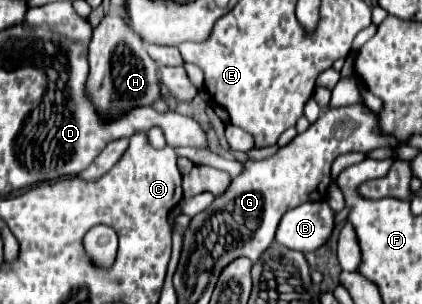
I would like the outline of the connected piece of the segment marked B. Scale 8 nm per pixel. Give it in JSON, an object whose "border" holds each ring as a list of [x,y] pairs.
{"border":[[[326,200],[306,202],[284,214],[276,242],[288,246],[290,250],[314,252],[324,246],[334,230],[334,210]]]}

